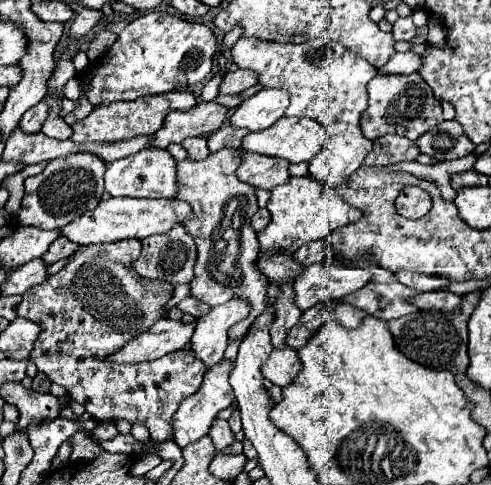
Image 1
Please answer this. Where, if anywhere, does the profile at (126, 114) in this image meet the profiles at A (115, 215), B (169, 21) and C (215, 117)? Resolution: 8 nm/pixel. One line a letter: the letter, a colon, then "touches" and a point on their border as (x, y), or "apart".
A: apart
B: touches (141, 97)
C: touches (174, 110)

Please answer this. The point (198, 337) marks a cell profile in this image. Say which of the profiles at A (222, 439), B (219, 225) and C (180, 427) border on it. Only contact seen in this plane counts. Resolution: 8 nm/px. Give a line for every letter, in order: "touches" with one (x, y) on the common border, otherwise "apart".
A: apart
B: touches (239, 320)
C: touches (216, 363)

